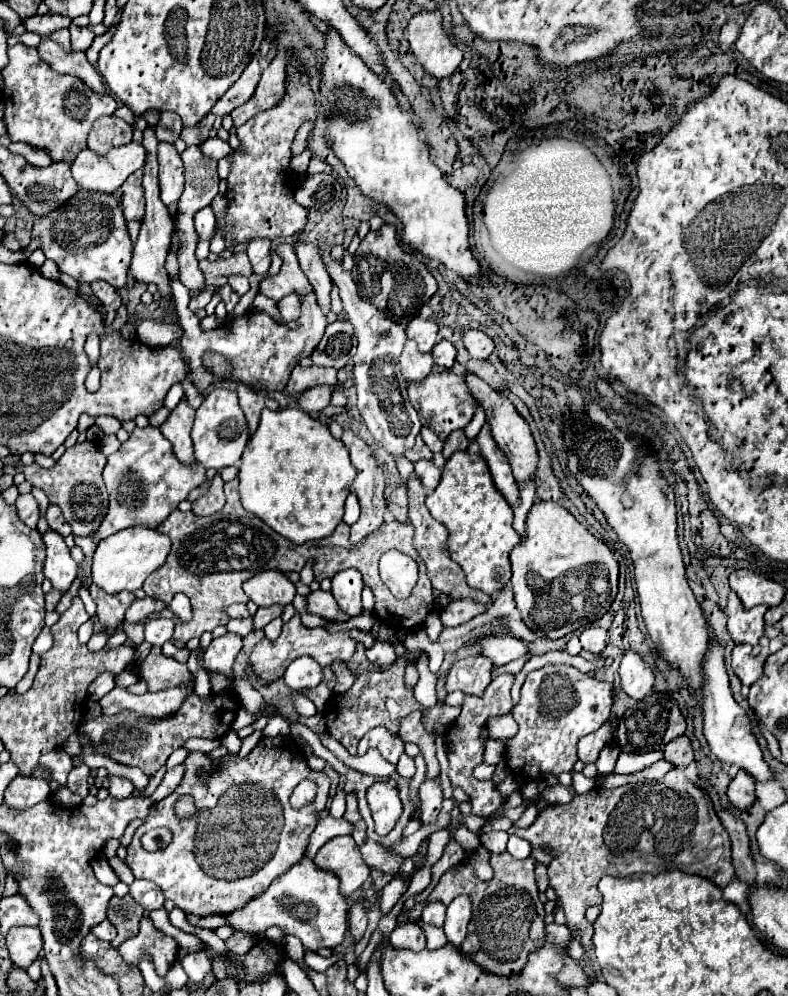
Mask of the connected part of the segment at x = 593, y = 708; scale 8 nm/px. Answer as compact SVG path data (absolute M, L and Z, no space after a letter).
M567 664L543 666L527 674L525 684L521 688L521 700L513 708L513 716L519 724L519 732L505 740L505 758L507 766L519 780L545 780L549 776L559 776L561 772L571 772L577 762L577 742L581 736L595 732L611 714L611 684L597 680L593 676L581 674Z

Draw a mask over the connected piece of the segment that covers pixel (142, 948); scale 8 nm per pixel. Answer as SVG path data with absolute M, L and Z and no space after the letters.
M143 916L139 924L139 934L135 938L129 938L117 950L123 960L133 966L137 966L143 956L151 956L157 974L165 976L167 970L175 964L179 946L171 936L157 930L147 916Z

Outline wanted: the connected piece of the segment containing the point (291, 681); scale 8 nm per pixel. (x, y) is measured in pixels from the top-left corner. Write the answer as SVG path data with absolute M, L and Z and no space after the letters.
M297 658L293 660L285 674L283 674L283 680L285 684L291 688L291 690L301 690L301 688L313 688L321 682L323 674L321 674L321 666L317 662L313 662L311 658Z

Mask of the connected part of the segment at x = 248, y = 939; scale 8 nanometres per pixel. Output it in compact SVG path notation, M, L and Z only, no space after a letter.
M235 932L235 936L231 936L227 940L227 948L237 952L237 954L245 954L251 946L253 946L253 940L255 940L255 934L249 934L249 932Z

